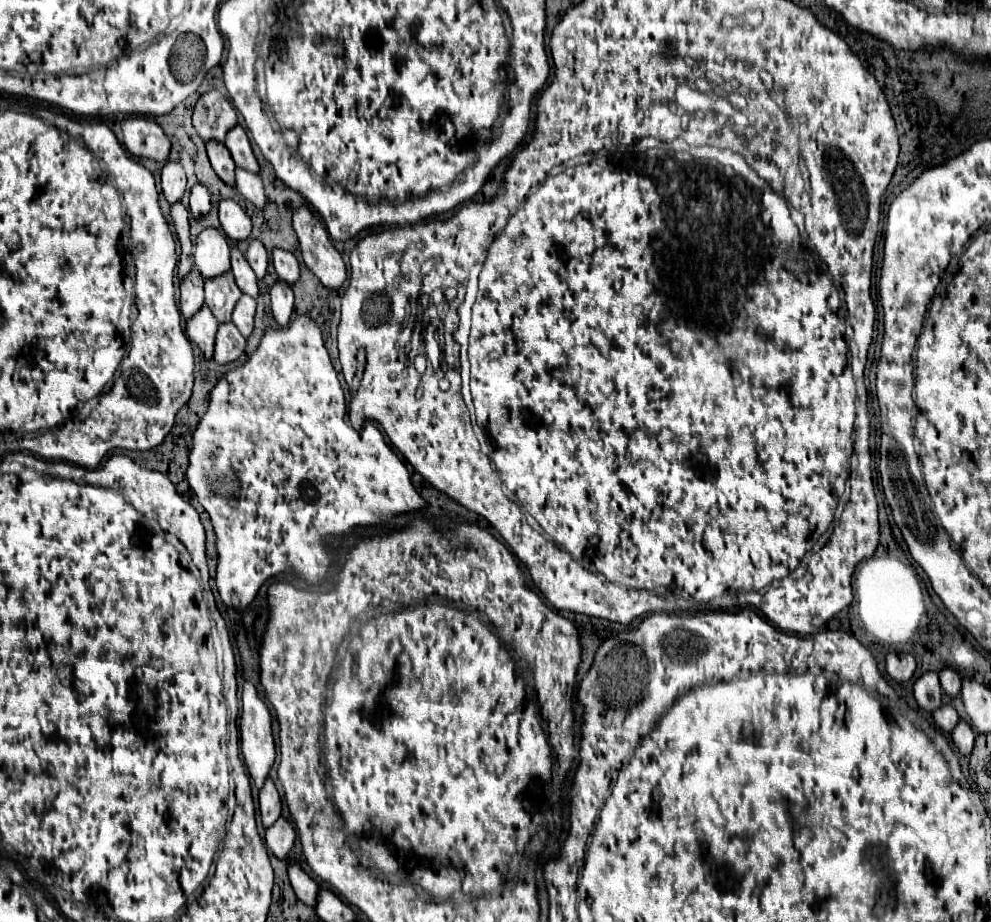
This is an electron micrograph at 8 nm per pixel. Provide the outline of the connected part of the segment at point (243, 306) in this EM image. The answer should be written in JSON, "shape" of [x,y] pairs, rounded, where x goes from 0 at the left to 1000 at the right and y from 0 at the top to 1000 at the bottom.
{"shape":[[[243,322],[235,335],[235,350],[243,359],[245,366],[251,366],[255,359],[255,344],[257,344],[257,324],[255,322]]]}

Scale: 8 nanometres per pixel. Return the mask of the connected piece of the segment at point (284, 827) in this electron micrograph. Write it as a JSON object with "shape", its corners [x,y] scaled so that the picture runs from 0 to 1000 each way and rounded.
{"shape":[[[280,888],[277,895],[273,895],[267,901],[267,914],[271,919],[271,923],[280,930],[280,932],[290,932],[292,923],[296,921],[298,914],[298,899],[292,890],[288,888]]]}

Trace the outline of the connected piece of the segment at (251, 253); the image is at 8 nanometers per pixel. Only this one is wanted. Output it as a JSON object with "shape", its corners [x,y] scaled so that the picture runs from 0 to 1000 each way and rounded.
{"shape":[[[253,261],[251,264],[251,270],[247,274],[253,292],[257,294],[259,303],[265,303],[267,296],[269,296],[269,285],[271,285],[271,279],[269,279],[269,272],[267,268],[261,264],[261,261]]]}

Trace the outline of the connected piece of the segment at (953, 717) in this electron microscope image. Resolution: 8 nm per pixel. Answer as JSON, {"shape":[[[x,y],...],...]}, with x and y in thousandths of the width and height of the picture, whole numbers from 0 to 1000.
{"shape":[[[950,765],[950,769],[946,769],[946,771],[941,773],[941,782],[943,782],[943,786],[956,797],[956,795],[960,795],[960,793],[964,791],[964,786],[968,784],[968,775],[966,775],[966,771],[964,771],[960,765]]]}

